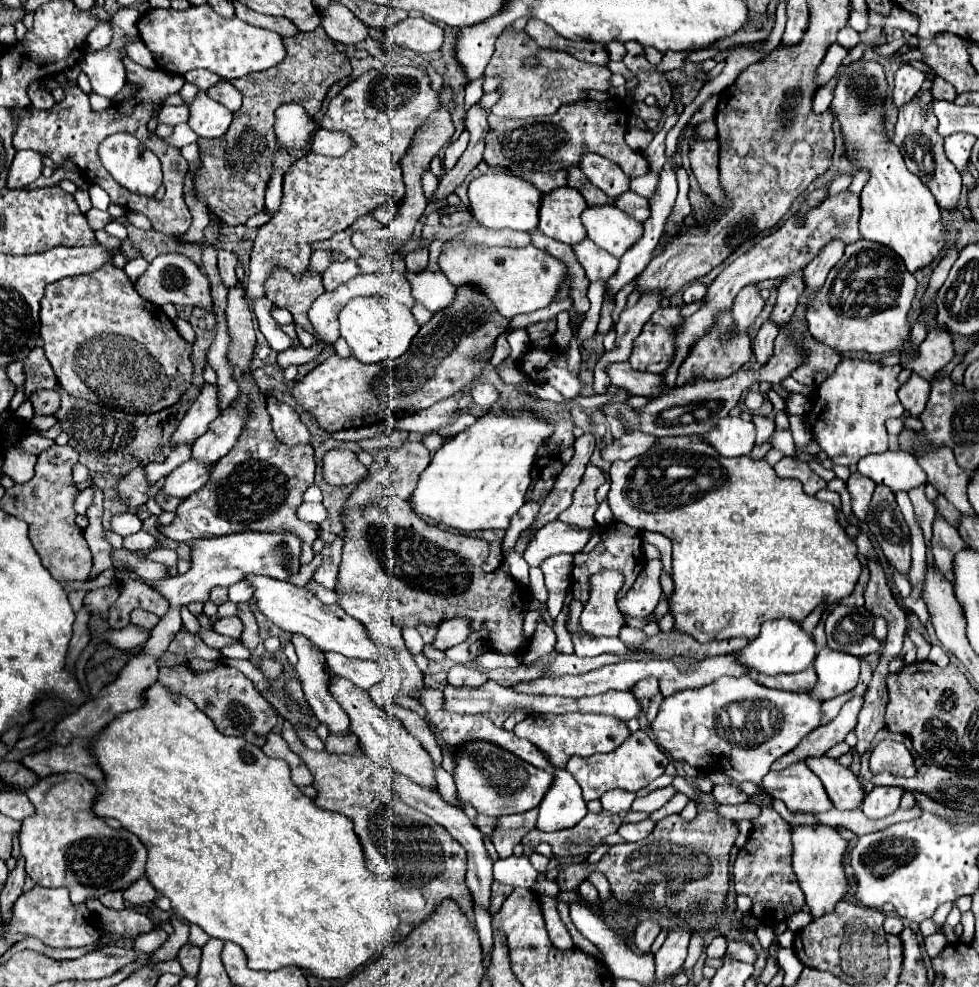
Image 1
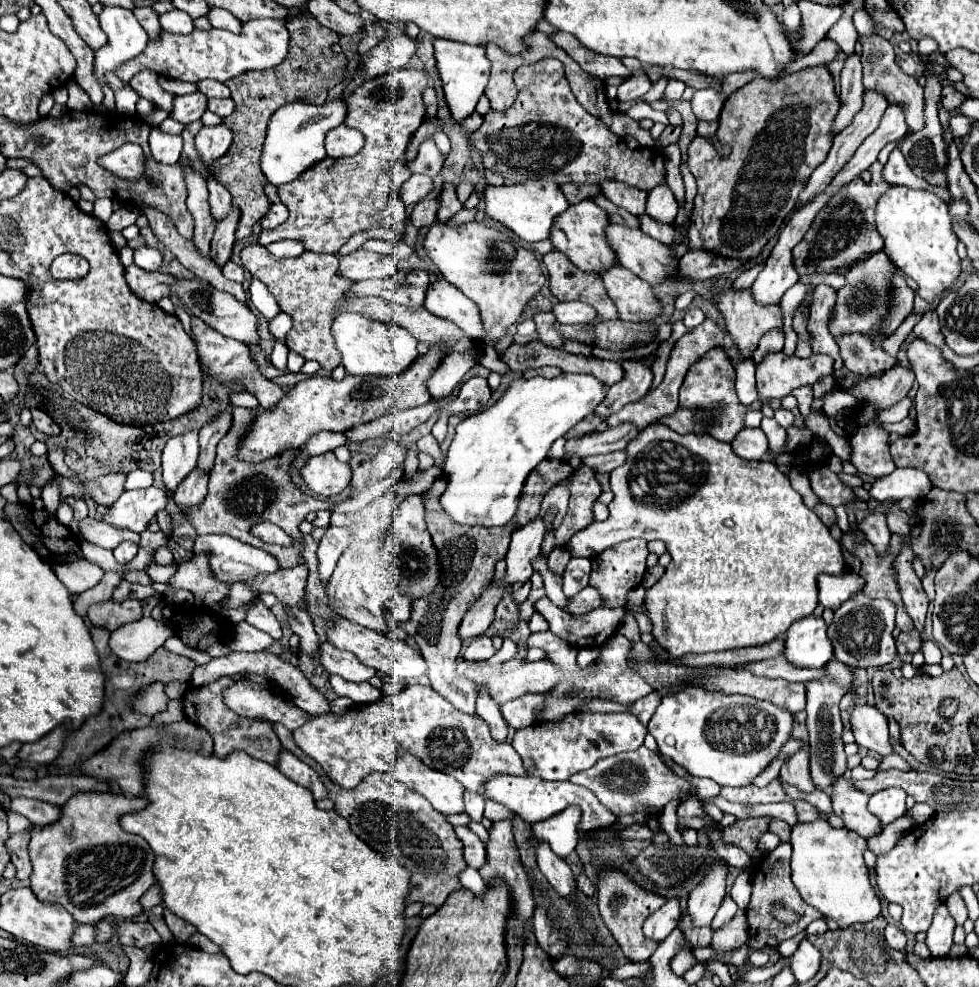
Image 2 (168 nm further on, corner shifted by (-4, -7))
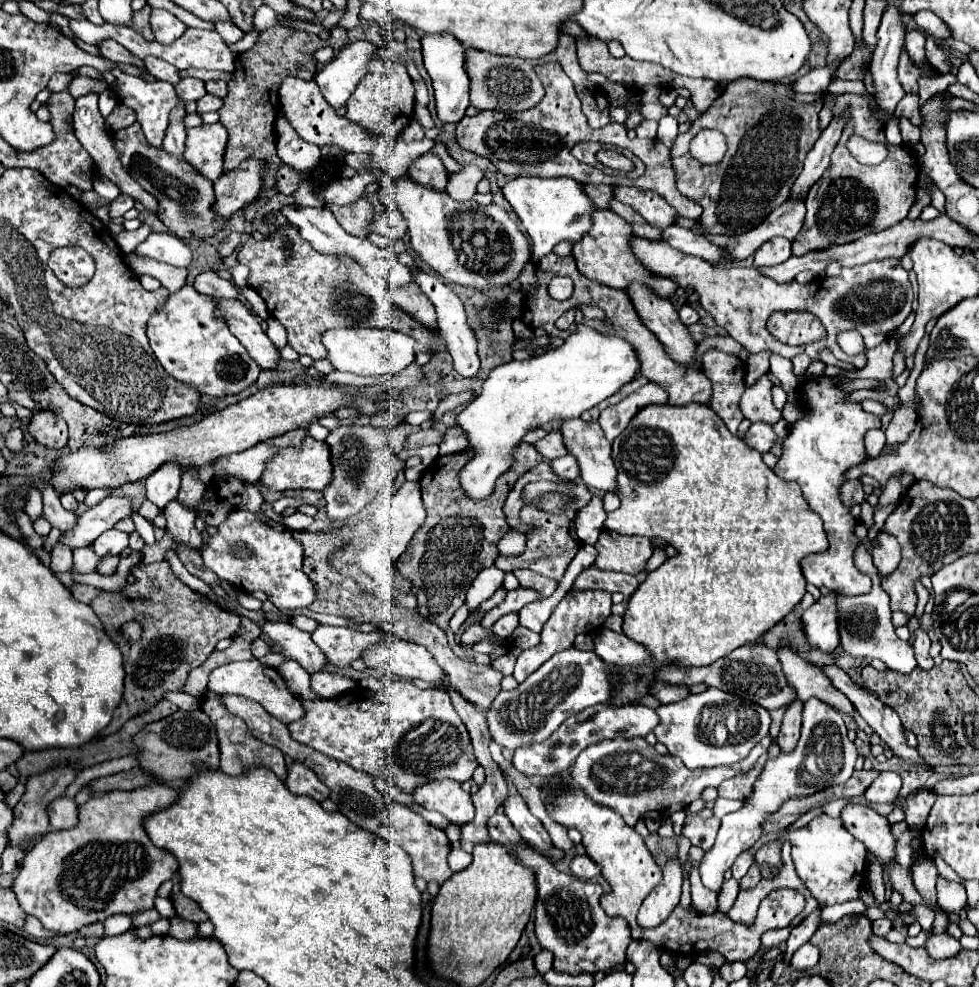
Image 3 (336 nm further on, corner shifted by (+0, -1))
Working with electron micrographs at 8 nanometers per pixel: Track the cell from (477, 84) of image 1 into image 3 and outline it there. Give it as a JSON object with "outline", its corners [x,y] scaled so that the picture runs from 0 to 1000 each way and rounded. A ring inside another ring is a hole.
{"outline":[[[526,179],[520,185],[512,189],[514,200],[520,204],[528,220],[532,222],[538,238],[544,244],[544,264],[551,264],[571,244],[591,244],[598,234],[602,234],[602,218],[608,212],[608,208],[600,202],[596,196],[596,189],[581,181],[581,179],[569,179],[569,181],[553,181],[553,179]],[[587,220],[598,222],[598,230],[585,230]]]}

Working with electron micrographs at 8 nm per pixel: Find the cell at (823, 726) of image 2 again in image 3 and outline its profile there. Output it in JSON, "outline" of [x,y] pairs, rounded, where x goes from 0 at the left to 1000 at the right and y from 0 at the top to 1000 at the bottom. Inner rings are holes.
{"outline":[[[828,706],[820,712],[820,737],[818,737],[818,749],[806,765],[796,765],[794,769],[785,769],[781,773],[781,779],[777,783],[777,789],[769,795],[769,805],[761,812],[757,822],[745,824],[736,832],[736,840],[732,846],[730,856],[720,862],[718,872],[714,876],[716,893],[724,903],[734,903],[741,891],[741,882],[749,876],[749,872],[769,858],[777,850],[777,834],[798,818],[802,810],[816,807],[816,805],[828,805],[843,797],[851,797],[855,793],[863,793],[871,785],[875,771],[875,759],[865,749],[865,737],[861,726],[841,712],[835,706]]]}

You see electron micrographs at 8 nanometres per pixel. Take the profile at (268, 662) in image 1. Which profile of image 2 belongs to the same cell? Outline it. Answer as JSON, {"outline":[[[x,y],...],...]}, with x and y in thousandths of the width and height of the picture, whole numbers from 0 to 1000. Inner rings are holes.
{"outline":[[[265,660],[265,662],[236,662],[236,664],[232,664],[232,666],[222,666],[222,668],[218,668],[218,670],[211,672],[211,674],[199,676],[197,686],[195,686],[195,694],[205,696],[205,694],[211,694],[211,692],[228,686],[228,684],[238,686],[238,684],[244,684],[244,682],[248,682],[248,680],[250,680],[252,684],[269,684],[269,686],[271,686],[275,692],[279,692],[279,694],[283,692],[283,696],[287,696],[289,702],[297,704],[295,708],[297,708],[301,714],[305,714],[307,718],[312,718],[312,720],[318,722],[318,724],[334,722],[334,720],[338,718],[338,712],[332,708],[332,704],[330,704],[328,700],[324,700],[324,698],[312,688],[312,684],[309,684],[303,676],[295,674],[293,670],[285,668],[283,664],[279,664],[279,662],[275,662],[275,660]]]}

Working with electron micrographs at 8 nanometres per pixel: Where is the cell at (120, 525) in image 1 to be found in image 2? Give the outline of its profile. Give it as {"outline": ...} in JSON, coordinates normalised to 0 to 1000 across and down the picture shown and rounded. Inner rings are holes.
{"outline":[[[93,524],[81,528],[81,538],[91,550],[107,554],[107,556],[117,556],[128,546],[132,546],[136,550],[142,550],[143,547],[142,540],[136,540],[136,538],[130,538],[130,536],[117,536],[117,534],[107,532],[99,526],[93,526]]]}

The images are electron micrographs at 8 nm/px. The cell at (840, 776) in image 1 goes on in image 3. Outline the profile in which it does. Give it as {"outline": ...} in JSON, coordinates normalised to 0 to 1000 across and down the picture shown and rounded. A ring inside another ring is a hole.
{"outline":[[[867,814],[859,822],[859,830],[867,844],[884,854],[888,864],[900,870],[904,876],[914,868],[914,850],[908,842],[906,828],[900,828],[886,816]]]}

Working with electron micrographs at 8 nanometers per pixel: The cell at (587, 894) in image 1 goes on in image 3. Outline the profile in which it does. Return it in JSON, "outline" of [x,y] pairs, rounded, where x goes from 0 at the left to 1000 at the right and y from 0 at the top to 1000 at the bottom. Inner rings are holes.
{"outline":[[[589,866],[583,872],[583,884],[591,891],[606,891],[608,887],[612,887],[612,878],[604,870],[600,870],[600,866]]]}

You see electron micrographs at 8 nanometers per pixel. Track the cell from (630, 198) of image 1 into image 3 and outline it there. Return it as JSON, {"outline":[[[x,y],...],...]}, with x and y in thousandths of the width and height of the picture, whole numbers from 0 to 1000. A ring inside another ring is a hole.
{"outline":[[[692,228],[679,230],[675,234],[675,242],[689,252],[694,252],[698,256],[704,256],[704,258],[718,260],[720,264],[724,264],[728,268],[732,268],[741,260],[741,256],[736,252],[732,252],[730,248],[724,248],[718,238],[708,236],[704,232],[698,232],[698,230],[692,230]]]}

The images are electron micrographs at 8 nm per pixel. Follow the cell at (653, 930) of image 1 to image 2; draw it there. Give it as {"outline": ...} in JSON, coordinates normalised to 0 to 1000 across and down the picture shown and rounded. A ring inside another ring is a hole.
{"outline":[[[685,909],[679,913],[679,917],[675,917],[669,925],[665,925],[663,931],[659,931],[657,935],[657,945],[661,951],[667,953],[677,953],[689,939],[696,927],[696,919],[694,919],[694,911]]]}

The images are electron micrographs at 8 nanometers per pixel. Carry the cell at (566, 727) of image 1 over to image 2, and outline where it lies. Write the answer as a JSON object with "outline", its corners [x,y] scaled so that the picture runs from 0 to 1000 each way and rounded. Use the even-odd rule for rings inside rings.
{"outline":[[[591,720],[579,724],[573,733],[555,733],[546,739],[526,741],[524,759],[532,765],[540,787],[555,791],[579,791],[583,785],[602,779],[616,767],[636,761],[649,761],[657,755],[661,737],[645,722],[604,722]]]}

